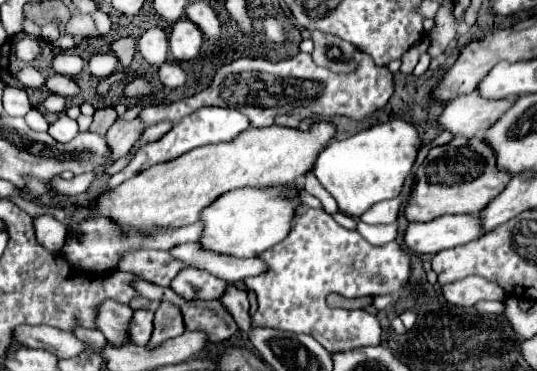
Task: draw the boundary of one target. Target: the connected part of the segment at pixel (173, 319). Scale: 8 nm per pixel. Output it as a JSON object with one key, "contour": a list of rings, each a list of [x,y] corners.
{"contour":[[[161,303],[161,307],[155,311],[155,329],[149,347],[157,347],[163,341],[181,335],[183,331],[185,331],[185,323],[179,307],[173,303]]]}

